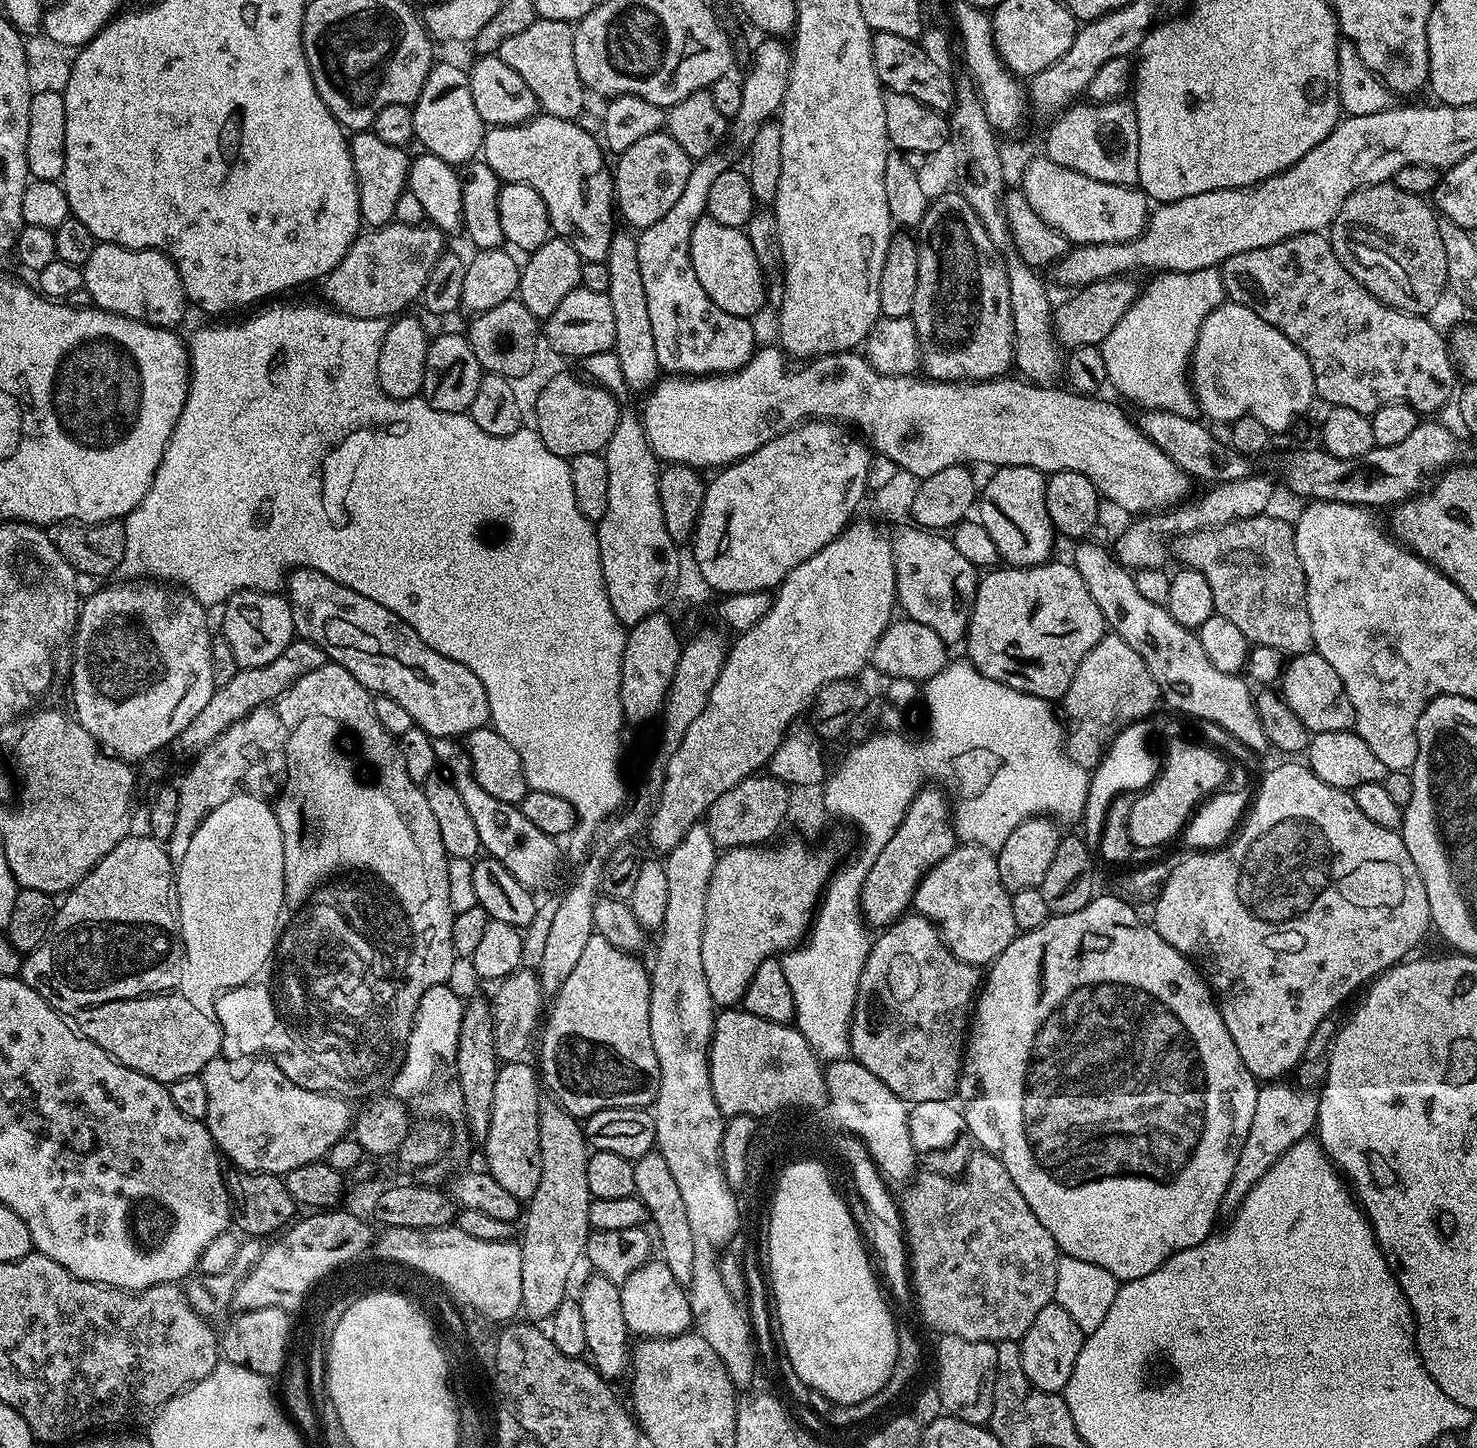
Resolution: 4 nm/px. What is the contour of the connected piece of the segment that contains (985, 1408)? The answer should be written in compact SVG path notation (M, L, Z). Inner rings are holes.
M957 1336L939 1337L936 1344L936 1384L934 1391L940 1395L940 1407L949 1416L957 1416L962 1422L981 1426L992 1418L994 1406L994 1382L998 1354L996 1345L989 1340L971 1340Z

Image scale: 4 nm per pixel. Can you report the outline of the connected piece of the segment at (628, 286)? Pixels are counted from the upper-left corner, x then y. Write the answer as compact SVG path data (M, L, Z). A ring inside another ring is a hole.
M613 231L606 261L610 270L607 294L614 310L614 351L622 366L619 379L630 391L644 394L661 379L662 369L658 362L658 350L654 347L654 329L650 326L650 309L646 307L646 290L642 287L636 236L631 231L623 231Z

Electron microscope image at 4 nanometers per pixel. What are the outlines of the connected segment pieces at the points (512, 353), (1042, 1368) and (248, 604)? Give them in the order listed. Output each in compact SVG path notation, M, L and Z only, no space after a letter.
M519 298L507 300L490 310L473 315L471 320L472 325L466 331L466 339L474 350L474 358L478 358L485 373L517 378L516 376L526 375L535 366L538 318L526 310Z
M1053 1302L1042 1306L1034 1322L1030 1322L1030 1330L1018 1341L1022 1370L1032 1386L1043 1392L1063 1393L1066 1382L1070 1382L1070 1374L1074 1374L1074 1362L1078 1362L1085 1335L1060 1304Z
M247 588L241 592L236 592L230 599L224 601L222 605L224 611L224 632L222 638L230 642L230 651L234 653L234 659L238 662L240 669L257 668L266 666L290 646L290 642L296 636L296 627L292 617L292 606L283 595L274 592L260 592L256 588Z

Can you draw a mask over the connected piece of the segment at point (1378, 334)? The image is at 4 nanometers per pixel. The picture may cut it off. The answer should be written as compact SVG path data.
M1324 232L1298 234L1278 242L1274 246L1262 246L1258 250L1246 250L1242 254L1234 254L1219 265L1219 270L1224 283L1225 297L1231 303L1241 304L1254 310L1254 314L1258 314L1258 318L1262 318L1266 322L1270 322L1270 326L1282 330L1282 334L1286 334L1286 338L1290 338L1290 342L1294 342L1294 346L1298 346L1298 350L1302 350L1302 354L1306 354L1314 376L1316 396L1319 399L1324 399L1325 405L1358 410L1358 414L1371 418L1376 411L1387 404L1409 404L1417 414L1436 414L1432 412L1438 411L1448 399L1448 403L1453 399L1458 388L1458 383L1456 384L1458 369L1452 358L1449 341L1445 337L1444 340L1440 337L1440 332L1431 324L1431 319L1423 316L1411 316L1409 312L1400 312L1396 308L1386 306L1378 298L1374 298L1374 294L1370 294L1366 290L1366 286L1362 286L1358 282L1358 278L1354 278L1354 274L1350 274L1350 270L1346 270L1346 266L1342 266L1342 262L1338 262L1332 249L1332 241Z

